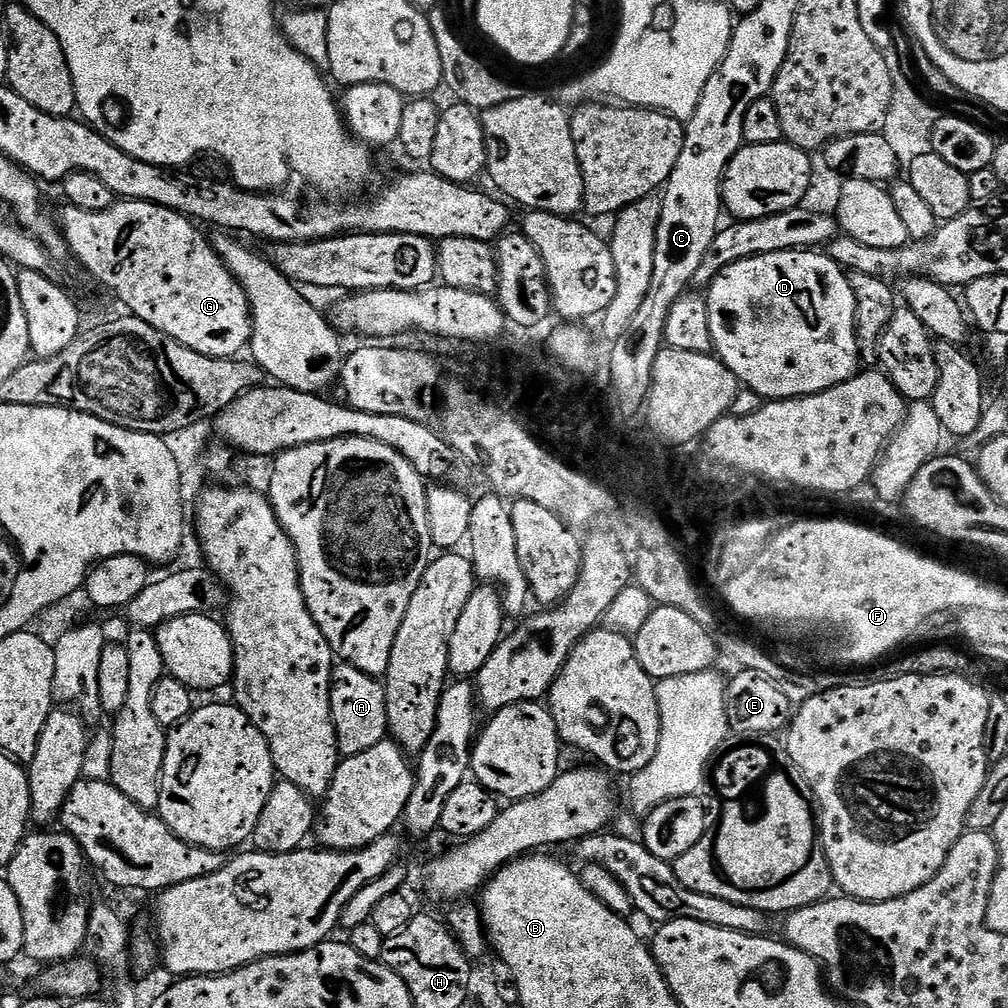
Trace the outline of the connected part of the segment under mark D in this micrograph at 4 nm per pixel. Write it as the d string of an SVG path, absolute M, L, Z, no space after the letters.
M797 250L794 252L775 252L765 256L746 258L742 262L734 262L714 278L714 282L706 290L708 309L710 310L710 334L715 355L731 370L741 385L751 388L765 401L793 400L796 396L813 396L819 392L830 390L842 382L855 376L862 361L858 342L856 341L856 303L854 290L850 290L849 273L839 268L830 257L820 250Z

